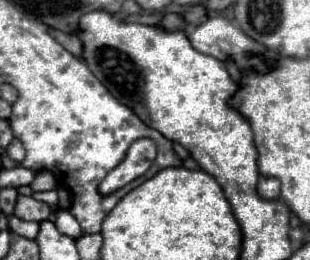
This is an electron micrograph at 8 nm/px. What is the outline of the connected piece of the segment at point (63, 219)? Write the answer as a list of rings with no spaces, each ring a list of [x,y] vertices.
[[[61,209],[61,211],[57,213],[55,227],[59,229],[59,233],[63,233],[63,235],[67,235],[67,237],[71,237],[71,239],[83,237],[83,231],[81,231],[77,219],[75,219],[69,211],[63,211],[63,209]]]

